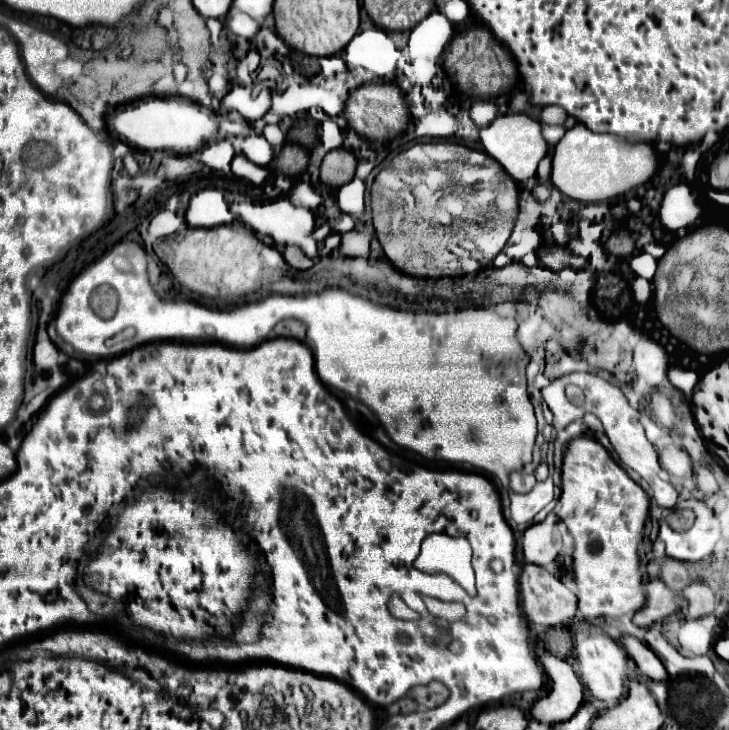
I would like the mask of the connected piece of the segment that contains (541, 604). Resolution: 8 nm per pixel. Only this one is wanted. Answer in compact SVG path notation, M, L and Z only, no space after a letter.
M524 564L520 574L520 598L526 620L536 626L558 626L574 618L576 614L576 596L546 568L536 564Z

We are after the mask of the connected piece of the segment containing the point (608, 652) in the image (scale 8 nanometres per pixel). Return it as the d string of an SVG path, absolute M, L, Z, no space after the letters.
M602 632L590 634L588 638L576 642L576 656L578 656L582 684L588 688L592 698L612 702L612 700L618 700L624 694L624 678L626 678L628 656L626 656L624 648L616 640L608 638Z

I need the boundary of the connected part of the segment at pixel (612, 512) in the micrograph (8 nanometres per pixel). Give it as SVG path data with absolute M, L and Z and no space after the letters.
M582 436L568 444L562 462L562 496L554 514L568 526L574 538L572 578L578 588L578 610L584 618L618 618L642 608L638 544L648 518L648 506L646 492L610 458L600 442Z

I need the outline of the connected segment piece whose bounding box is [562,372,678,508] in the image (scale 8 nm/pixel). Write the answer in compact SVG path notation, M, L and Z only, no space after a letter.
M580 372L580 374L570 374L570 376L564 376L562 378L564 386L576 386L582 394L584 394L584 402L580 404L580 400L572 400L576 396L570 396L566 394L566 402L572 406L572 420L576 420L580 414L584 412L592 412L594 416L600 418L600 422L604 424L604 430L606 430L606 436L610 438L610 444L612 448L616 450L616 454L620 456L620 460L636 470L648 484L650 488L654 490L654 500L658 502L658 506L662 508L674 508L676 506L676 498L678 498L678 492L674 490L674 486L670 482L664 482L660 480L658 472L660 472L660 464L658 464L658 454L654 450L654 446L648 442L646 434L644 434L644 428L640 424L640 412L634 410L626 396L622 394L620 388L612 386L610 382L606 382L604 378L600 376L594 376L594 374L588 374L588 372Z

